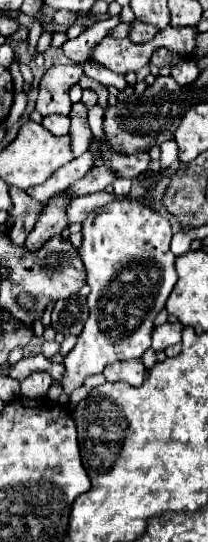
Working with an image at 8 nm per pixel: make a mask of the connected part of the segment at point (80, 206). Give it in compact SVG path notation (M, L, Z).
M100 191L100 193L94 193L94 195L82 195L78 199L72 199L72 203L68 207L68 221L70 223L82 223L94 209L104 207L106 203L112 203L112 201L118 201L118 199L130 199L130 197Z

